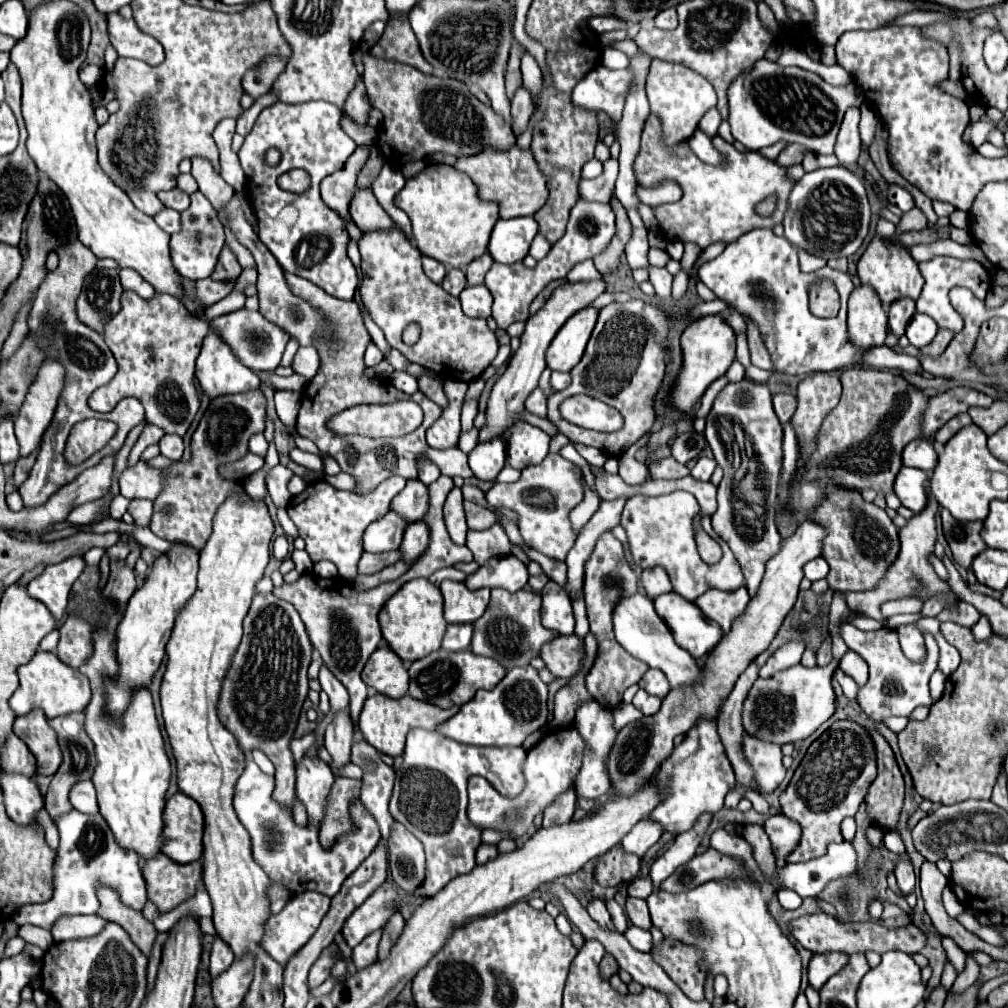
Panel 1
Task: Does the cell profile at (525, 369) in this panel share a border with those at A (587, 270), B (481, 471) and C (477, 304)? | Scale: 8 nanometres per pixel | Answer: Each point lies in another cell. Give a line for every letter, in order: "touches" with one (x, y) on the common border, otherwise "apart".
A: touches (582, 280)
B: touches (490, 437)
C: apart

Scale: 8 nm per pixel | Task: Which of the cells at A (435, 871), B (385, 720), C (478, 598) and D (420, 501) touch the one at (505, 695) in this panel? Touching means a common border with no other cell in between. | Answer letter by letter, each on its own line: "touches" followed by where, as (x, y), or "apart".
A: touches (476, 745)
B: touches (449, 718)
C: apart
D: apart

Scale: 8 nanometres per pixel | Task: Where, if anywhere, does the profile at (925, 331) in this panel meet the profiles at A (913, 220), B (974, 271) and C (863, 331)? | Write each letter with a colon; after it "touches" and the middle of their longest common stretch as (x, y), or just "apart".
A: apart
B: touches (929, 317)
C: apart

